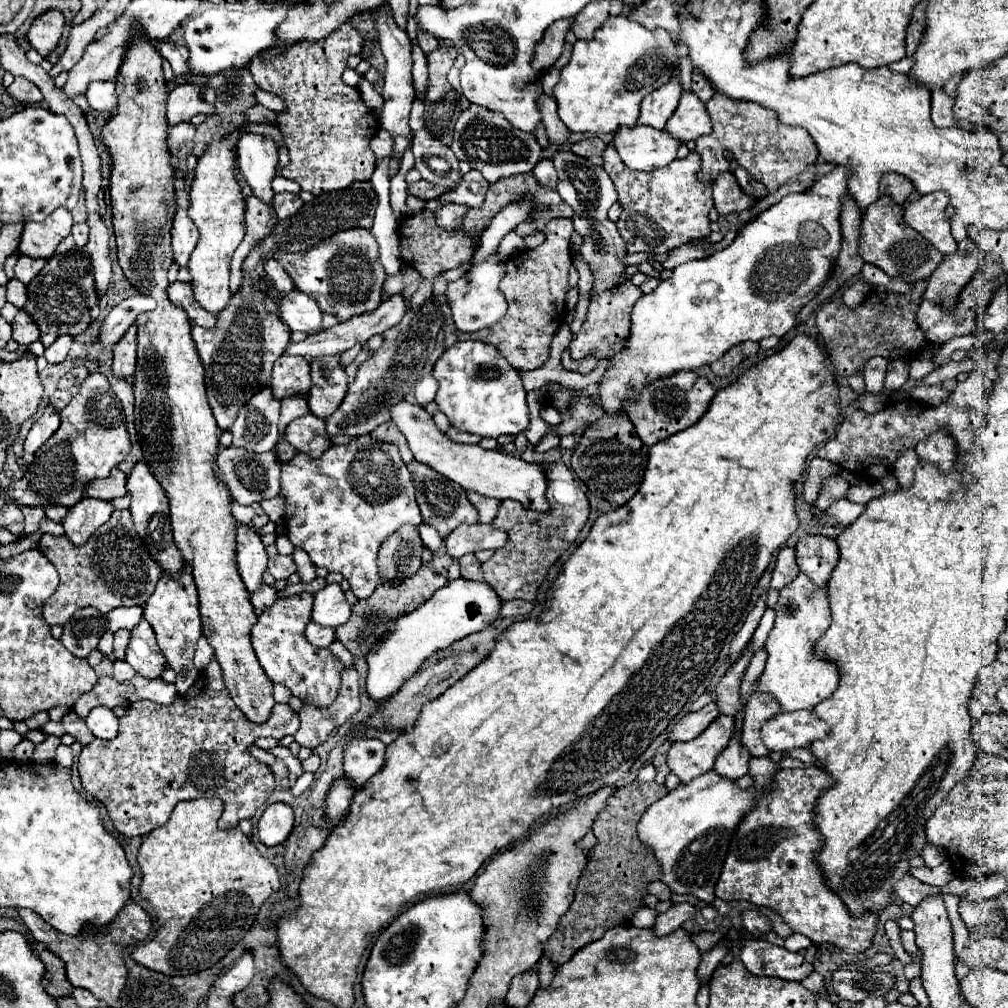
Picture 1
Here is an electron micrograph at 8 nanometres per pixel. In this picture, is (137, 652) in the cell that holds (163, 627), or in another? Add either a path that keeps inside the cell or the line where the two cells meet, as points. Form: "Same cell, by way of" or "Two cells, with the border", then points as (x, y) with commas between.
Two cells, with the border (143, 618), (148, 621), (156, 634), (161, 652), (167, 659), (167, 667)

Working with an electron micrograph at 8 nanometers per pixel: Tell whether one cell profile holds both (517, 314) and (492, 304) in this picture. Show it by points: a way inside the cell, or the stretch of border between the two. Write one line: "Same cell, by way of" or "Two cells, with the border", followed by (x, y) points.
Two cells, with the border (481, 330), (492, 327), (506, 314), (508, 304), (504, 299), (504, 294), (500, 293), (500, 289), (498, 289), (498, 285), (503, 279)

